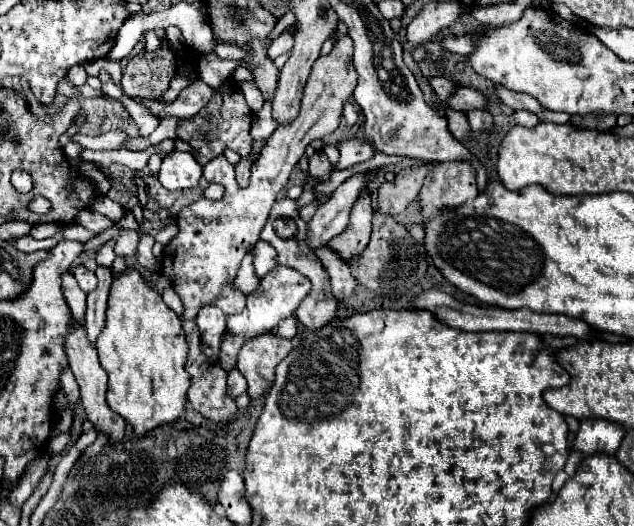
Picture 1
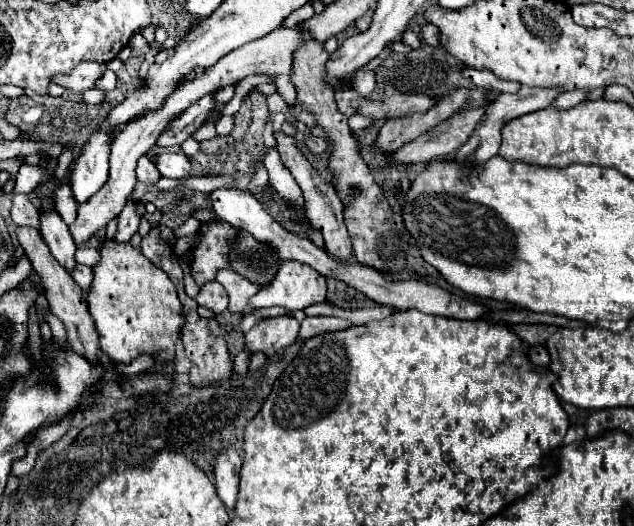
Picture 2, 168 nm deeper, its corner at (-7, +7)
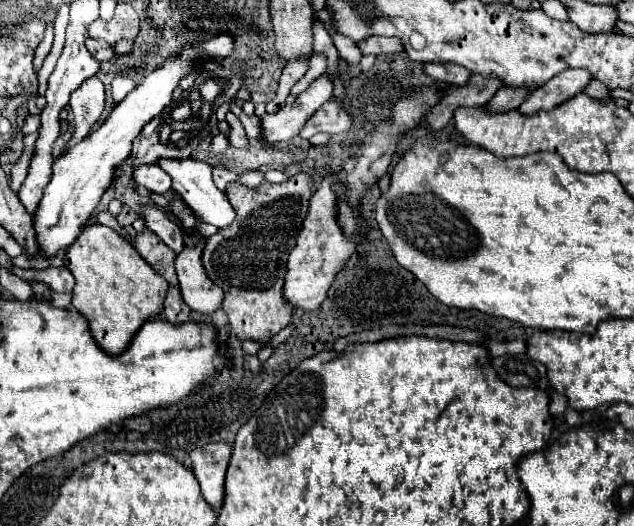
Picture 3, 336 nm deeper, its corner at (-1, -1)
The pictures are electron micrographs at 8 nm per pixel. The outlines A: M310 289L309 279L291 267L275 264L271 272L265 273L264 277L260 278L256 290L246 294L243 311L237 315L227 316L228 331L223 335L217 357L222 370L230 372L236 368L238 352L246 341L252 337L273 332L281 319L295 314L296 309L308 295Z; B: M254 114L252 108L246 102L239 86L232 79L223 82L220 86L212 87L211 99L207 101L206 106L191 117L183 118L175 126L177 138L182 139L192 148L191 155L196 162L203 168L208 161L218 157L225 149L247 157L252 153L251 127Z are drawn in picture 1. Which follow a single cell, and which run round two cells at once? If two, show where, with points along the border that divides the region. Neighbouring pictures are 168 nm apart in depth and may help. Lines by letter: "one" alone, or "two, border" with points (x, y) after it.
A: one
B: one

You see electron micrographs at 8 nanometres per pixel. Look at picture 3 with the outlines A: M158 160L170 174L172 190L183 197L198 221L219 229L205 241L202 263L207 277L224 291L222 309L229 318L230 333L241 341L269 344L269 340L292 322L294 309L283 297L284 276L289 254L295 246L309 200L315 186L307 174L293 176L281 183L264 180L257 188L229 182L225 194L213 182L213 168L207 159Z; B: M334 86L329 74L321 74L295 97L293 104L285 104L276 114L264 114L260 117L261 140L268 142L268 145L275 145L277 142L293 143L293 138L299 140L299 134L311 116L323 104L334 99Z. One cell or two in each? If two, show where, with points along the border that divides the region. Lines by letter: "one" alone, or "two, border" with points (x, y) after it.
A: two, border (225, 193), (226, 198), (235, 210), (235, 219), (227, 227), (222, 227), (219, 230)
B: one

